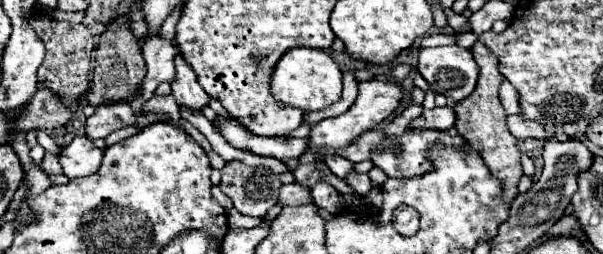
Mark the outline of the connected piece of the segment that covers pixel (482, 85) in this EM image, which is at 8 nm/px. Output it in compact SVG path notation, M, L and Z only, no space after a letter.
M476 41L472 45L472 55L474 55L476 63L480 65L480 79L476 83L476 91L454 105L454 111L456 111L454 127L472 147L476 147L476 151L480 153L480 157L484 159L484 163L492 171L492 175L496 175L500 181L504 181L504 199L508 199L512 203L512 199L518 195L516 185L522 177L522 163L520 163L522 151L518 149L518 139L510 133L510 129L506 125L506 111L498 99L500 83L504 79L502 73L498 71L500 61L482 41Z

